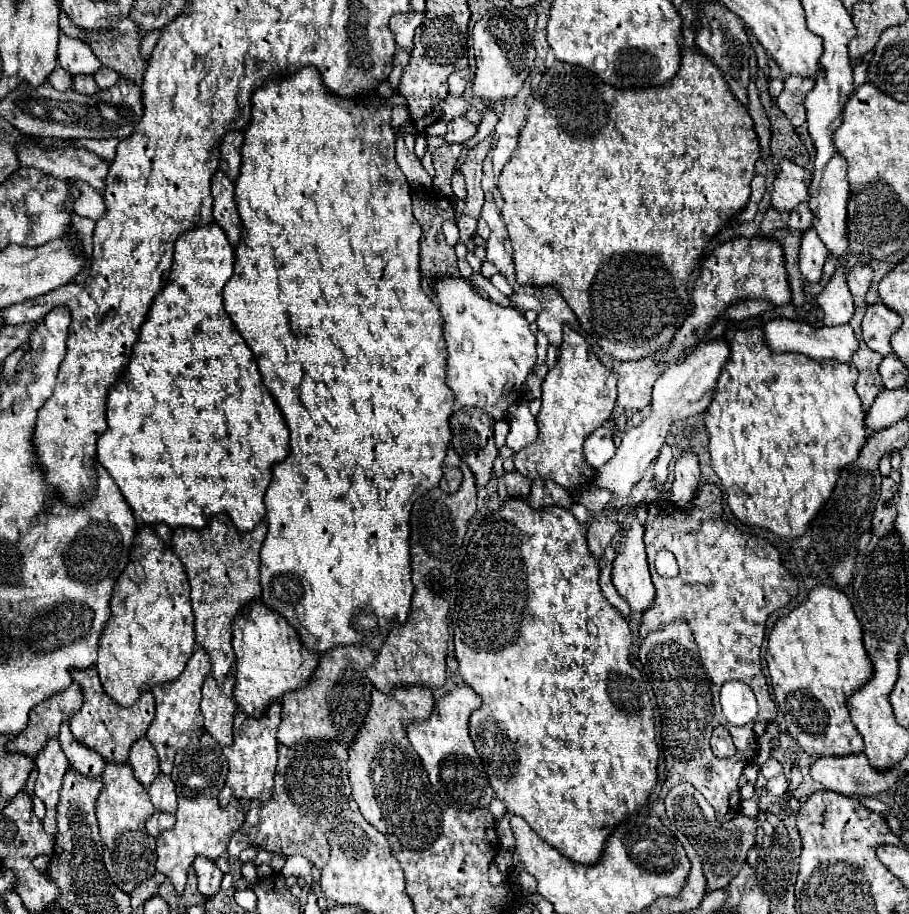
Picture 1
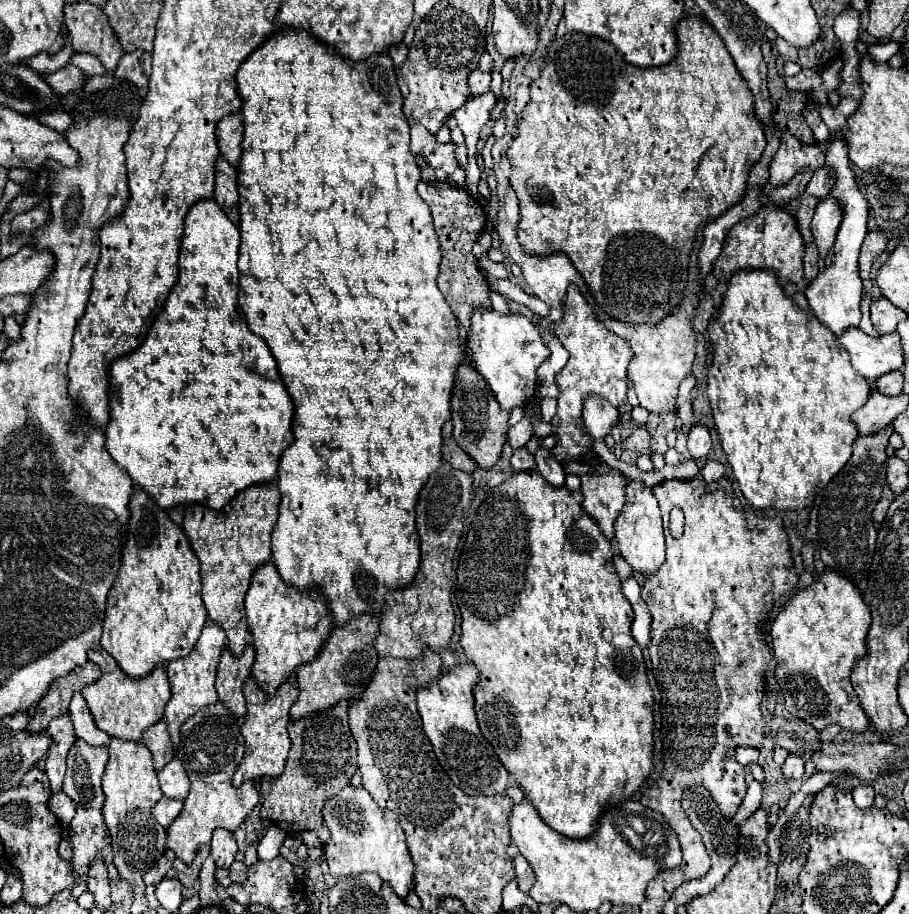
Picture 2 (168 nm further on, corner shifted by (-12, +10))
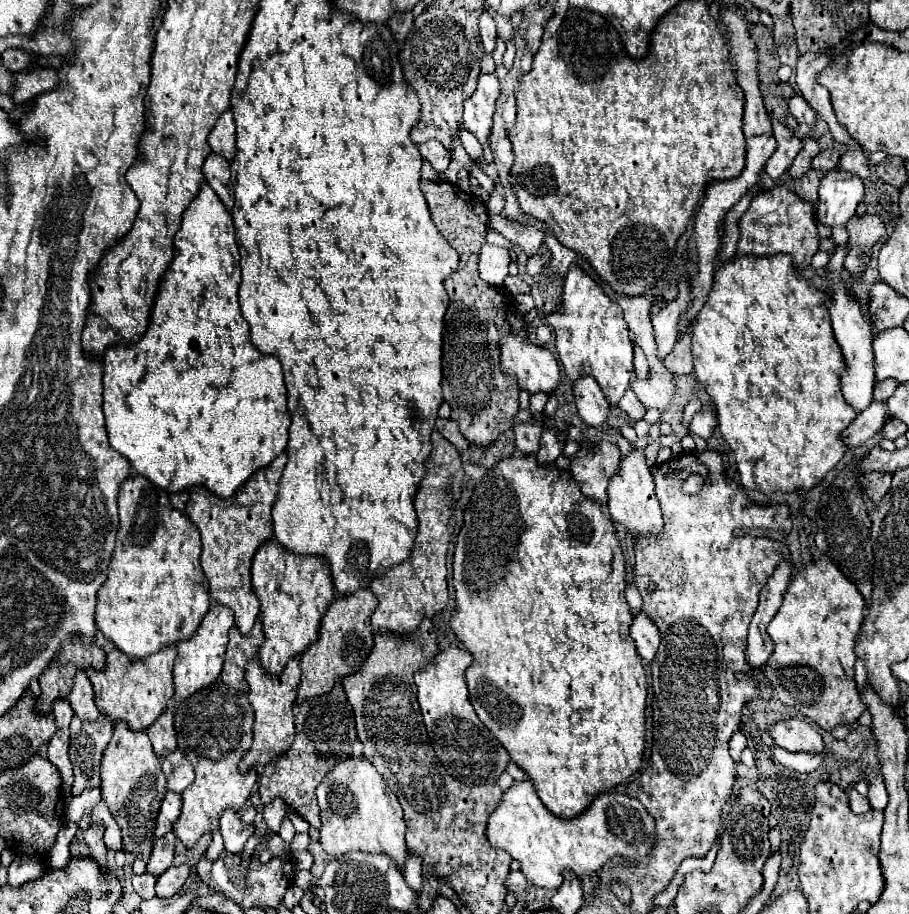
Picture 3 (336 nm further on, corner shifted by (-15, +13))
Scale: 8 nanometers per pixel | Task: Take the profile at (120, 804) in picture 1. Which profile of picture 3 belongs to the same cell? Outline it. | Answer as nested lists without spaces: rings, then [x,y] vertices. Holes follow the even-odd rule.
[[[124,721],[114,723],[112,739],[102,753],[100,789],[102,789],[102,799],[108,803],[114,821],[122,829],[124,847],[134,857],[144,857],[144,861],[148,861],[148,855],[152,851],[152,833],[154,833],[154,827],[156,827],[156,817],[158,817],[158,811],[160,811],[162,797],[166,793],[166,777],[162,773],[162,763],[154,755],[154,749],[152,749],[152,743],[148,741],[148,737],[142,731],[132,731],[128,725],[124,725]]]

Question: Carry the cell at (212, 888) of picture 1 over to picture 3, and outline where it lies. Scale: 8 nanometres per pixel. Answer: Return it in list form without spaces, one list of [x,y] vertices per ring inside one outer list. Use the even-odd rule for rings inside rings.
[[[226,809],[220,819],[220,833],[224,837],[224,849],[228,853],[242,853],[248,837],[254,835],[254,825],[240,819],[242,815],[234,809]]]

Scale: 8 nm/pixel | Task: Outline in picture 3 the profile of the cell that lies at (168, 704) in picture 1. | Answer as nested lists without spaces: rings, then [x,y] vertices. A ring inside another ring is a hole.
[[[212,601],[210,609],[204,615],[196,633],[190,639],[178,643],[178,655],[174,661],[174,685],[176,685],[174,701],[182,701],[182,699],[190,697],[198,689],[212,685],[220,677],[224,651],[226,651],[226,643],[228,643],[228,631],[232,625],[234,625],[234,613],[230,611],[230,607]]]

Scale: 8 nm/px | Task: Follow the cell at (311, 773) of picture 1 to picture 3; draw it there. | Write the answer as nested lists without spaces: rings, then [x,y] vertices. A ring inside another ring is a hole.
[[[336,681],[334,689],[324,697],[296,703],[294,717],[296,717],[294,743],[280,757],[276,757],[264,767],[260,777],[260,797],[264,805],[268,805],[274,797],[282,797],[284,803],[290,805],[302,819],[306,819],[312,827],[320,829],[320,811],[314,791],[326,777],[326,773],[332,769],[332,765],[350,755],[352,743],[356,741],[354,715],[352,707],[346,701],[342,683]]]

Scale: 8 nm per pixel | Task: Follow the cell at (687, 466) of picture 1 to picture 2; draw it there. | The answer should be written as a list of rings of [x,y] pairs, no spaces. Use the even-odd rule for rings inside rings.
[[[695,424],[687,436],[687,448],[691,458],[699,460],[699,458],[707,458],[711,452],[711,436],[707,432],[705,426]]]

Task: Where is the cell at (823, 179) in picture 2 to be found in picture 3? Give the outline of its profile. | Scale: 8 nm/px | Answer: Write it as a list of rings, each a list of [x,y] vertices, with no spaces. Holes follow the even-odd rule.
[[[824,149],[816,155],[812,165],[820,171],[832,171],[832,169],[838,167],[838,161],[840,161],[840,151],[838,149]]]

